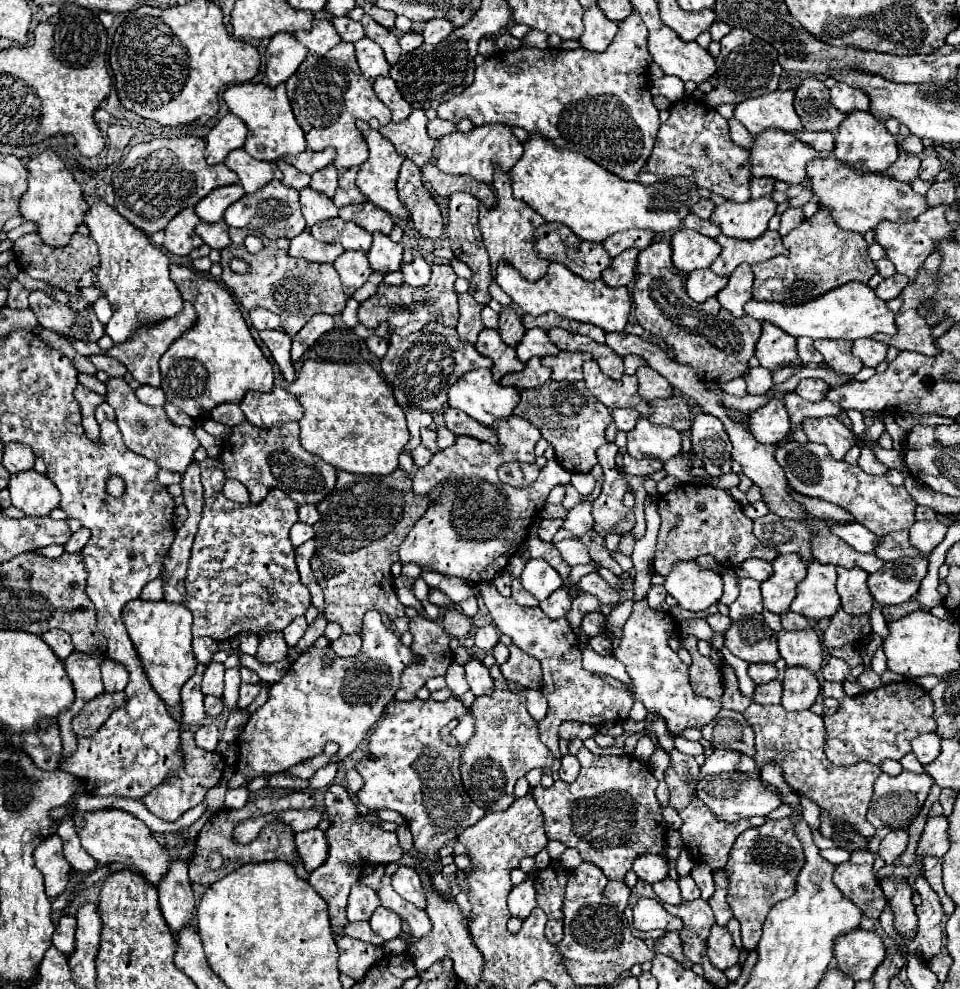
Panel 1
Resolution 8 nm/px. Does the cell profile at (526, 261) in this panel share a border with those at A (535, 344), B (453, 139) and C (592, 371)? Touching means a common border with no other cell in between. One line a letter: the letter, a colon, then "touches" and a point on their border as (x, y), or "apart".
A: apart
B: touches (494, 174)
C: apart

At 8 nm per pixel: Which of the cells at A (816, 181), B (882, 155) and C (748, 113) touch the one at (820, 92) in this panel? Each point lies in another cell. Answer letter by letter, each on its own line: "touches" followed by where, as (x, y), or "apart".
A: apart
B: touches (839, 124)
C: touches (796, 112)

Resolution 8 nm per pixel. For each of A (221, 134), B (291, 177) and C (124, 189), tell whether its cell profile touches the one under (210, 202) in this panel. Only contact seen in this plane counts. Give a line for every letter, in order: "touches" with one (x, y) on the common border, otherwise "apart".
A: apart
B: apart
C: touches (216, 188)

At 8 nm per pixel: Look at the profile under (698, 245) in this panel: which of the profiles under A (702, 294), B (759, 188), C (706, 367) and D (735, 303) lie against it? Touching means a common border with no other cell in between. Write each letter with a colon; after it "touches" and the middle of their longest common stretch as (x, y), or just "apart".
A: touches (698, 269)
B: apart
C: touches (673, 263)
D: apart

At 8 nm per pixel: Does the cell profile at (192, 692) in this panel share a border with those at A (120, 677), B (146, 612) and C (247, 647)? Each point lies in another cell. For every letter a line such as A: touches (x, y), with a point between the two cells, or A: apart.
A: apart
B: touches (182, 686)
C: apart

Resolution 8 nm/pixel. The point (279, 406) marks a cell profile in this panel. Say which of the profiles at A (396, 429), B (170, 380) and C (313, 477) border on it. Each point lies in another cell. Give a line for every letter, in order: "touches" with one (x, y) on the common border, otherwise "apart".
A: touches (298, 401)
B: touches (256, 391)
C: touches (272, 426)

